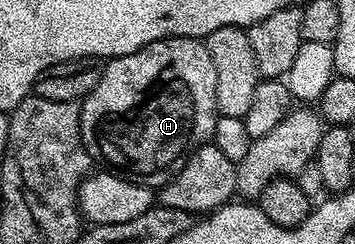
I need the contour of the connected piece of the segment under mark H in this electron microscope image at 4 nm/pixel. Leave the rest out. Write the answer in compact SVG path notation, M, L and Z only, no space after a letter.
M166 37L129 55L110 58L104 65L103 74L79 105L81 139L87 153L92 162L100 161L100 166L138 185L162 187L179 174L196 149L215 136L217 71L213 71L207 46L194 37Z

